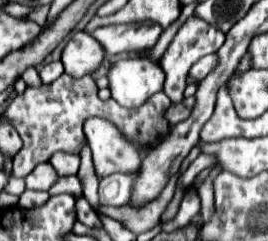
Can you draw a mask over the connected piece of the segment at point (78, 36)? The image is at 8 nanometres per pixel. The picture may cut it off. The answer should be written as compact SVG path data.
M75 32L65 44L63 54L61 54L65 72L75 78L91 74L101 64L103 58L105 58L105 50L87 32Z

